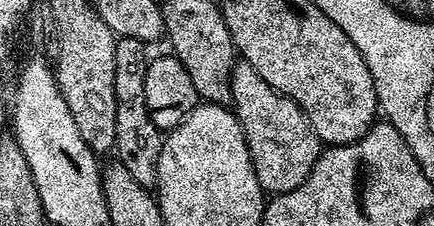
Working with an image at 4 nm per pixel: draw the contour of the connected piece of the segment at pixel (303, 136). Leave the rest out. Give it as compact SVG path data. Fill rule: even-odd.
M235 61L230 78L232 109L246 137L256 180L267 195L292 192L304 184L318 163L320 143L306 113L286 95L273 90L252 68L252 64Z

